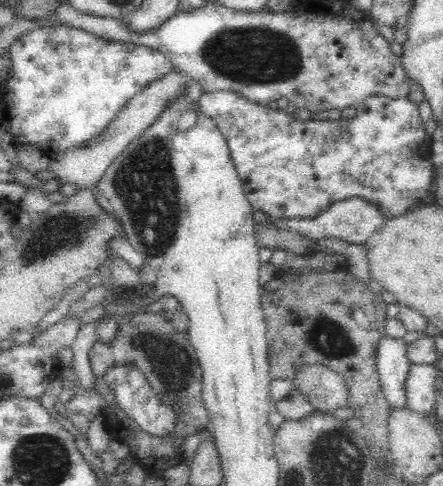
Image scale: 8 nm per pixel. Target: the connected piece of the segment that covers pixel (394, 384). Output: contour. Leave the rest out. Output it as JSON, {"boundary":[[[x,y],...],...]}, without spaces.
{"boundary":[[[383,336],[378,343],[376,370],[382,393],[391,409],[407,407],[405,384],[411,360],[407,358],[407,344],[403,338]]]}

